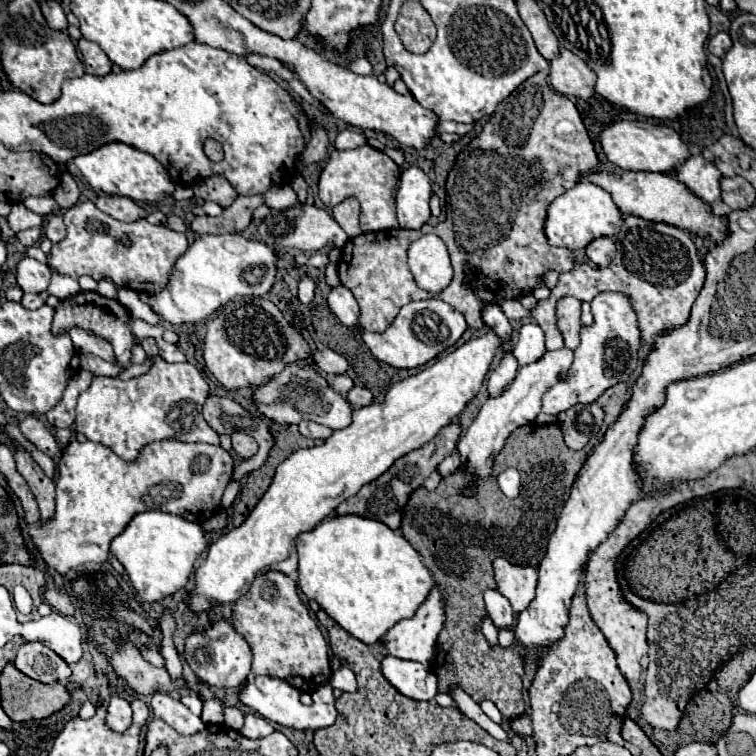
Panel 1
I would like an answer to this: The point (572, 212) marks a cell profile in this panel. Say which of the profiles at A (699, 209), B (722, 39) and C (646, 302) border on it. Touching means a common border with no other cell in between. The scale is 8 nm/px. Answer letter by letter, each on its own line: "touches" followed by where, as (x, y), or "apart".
A: touches (608, 192)
B: apart
C: touches (620, 227)

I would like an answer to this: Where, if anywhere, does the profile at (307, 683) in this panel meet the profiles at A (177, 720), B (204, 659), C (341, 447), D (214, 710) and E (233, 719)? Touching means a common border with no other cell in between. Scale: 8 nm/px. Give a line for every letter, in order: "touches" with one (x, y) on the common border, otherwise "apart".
A: apart
B: touches (247, 645)
C: touches (257, 576)
D: apart
E: apart

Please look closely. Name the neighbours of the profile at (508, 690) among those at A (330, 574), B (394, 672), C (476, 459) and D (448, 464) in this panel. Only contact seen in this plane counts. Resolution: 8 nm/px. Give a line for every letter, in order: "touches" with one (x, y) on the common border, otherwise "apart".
A: touches (419, 555)
B: touches (435, 677)
C: touches (502, 449)
D: touches (450, 474)

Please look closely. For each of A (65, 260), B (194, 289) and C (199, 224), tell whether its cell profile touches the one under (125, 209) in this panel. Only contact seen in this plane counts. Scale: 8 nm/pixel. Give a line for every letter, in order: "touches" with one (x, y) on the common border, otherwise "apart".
A: touches (111, 215)
B: apart
C: apart

